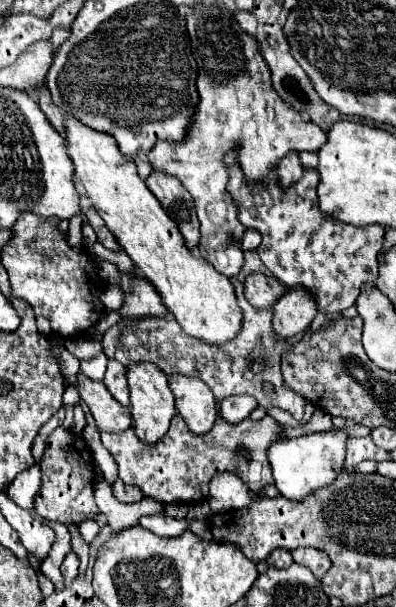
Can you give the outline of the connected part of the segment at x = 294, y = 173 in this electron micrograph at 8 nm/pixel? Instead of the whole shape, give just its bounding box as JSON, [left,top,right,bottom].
[277,150,303,188]

